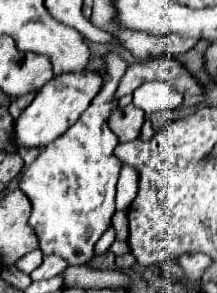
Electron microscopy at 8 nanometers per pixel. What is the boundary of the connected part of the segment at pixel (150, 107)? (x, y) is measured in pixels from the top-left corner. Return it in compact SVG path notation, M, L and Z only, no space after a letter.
M162 81L144 83L142 87L138 87L134 91L134 105L146 111L146 119L162 107L176 107L178 99L182 99L182 97L176 91L172 95L172 85L162 83Z

